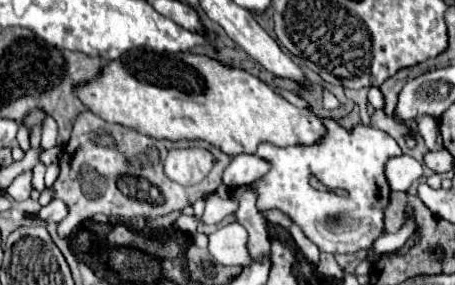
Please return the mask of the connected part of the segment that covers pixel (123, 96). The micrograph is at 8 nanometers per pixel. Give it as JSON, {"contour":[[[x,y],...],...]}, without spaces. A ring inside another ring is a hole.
{"contour":[[[131,50],[131,52],[125,52],[125,64],[121,58],[111,60],[101,68],[101,72],[93,80],[79,84],[75,88],[77,88],[77,98],[91,112],[95,112],[107,122],[135,128],[159,140],[161,138],[207,140],[213,146],[219,146],[229,156],[237,156],[243,152],[253,154],[259,142],[265,142],[265,140],[277,146],[313,144],[325,134],[321,120],[311,110],[293,106],[253,74],[235,66],[221,64],[219,60],[203,54],[191,54],[191,52],[159,54],[149,50]]]}

